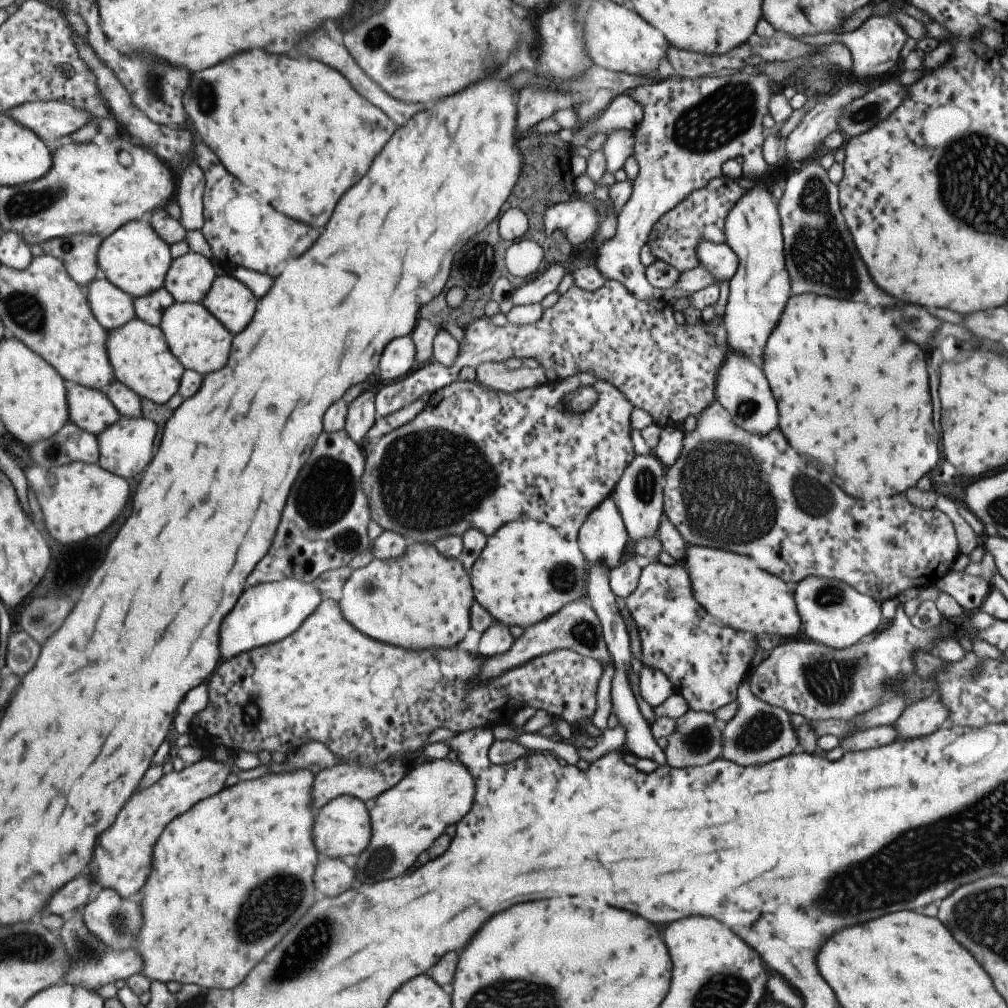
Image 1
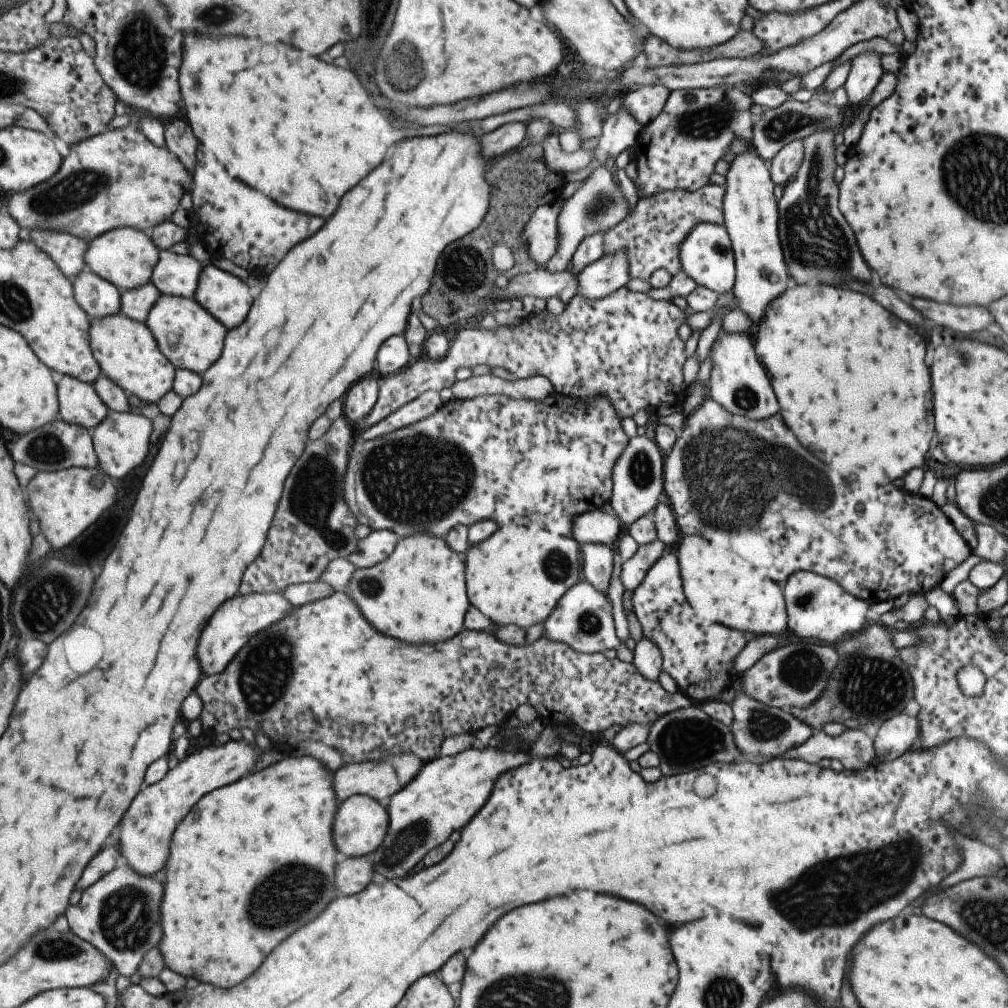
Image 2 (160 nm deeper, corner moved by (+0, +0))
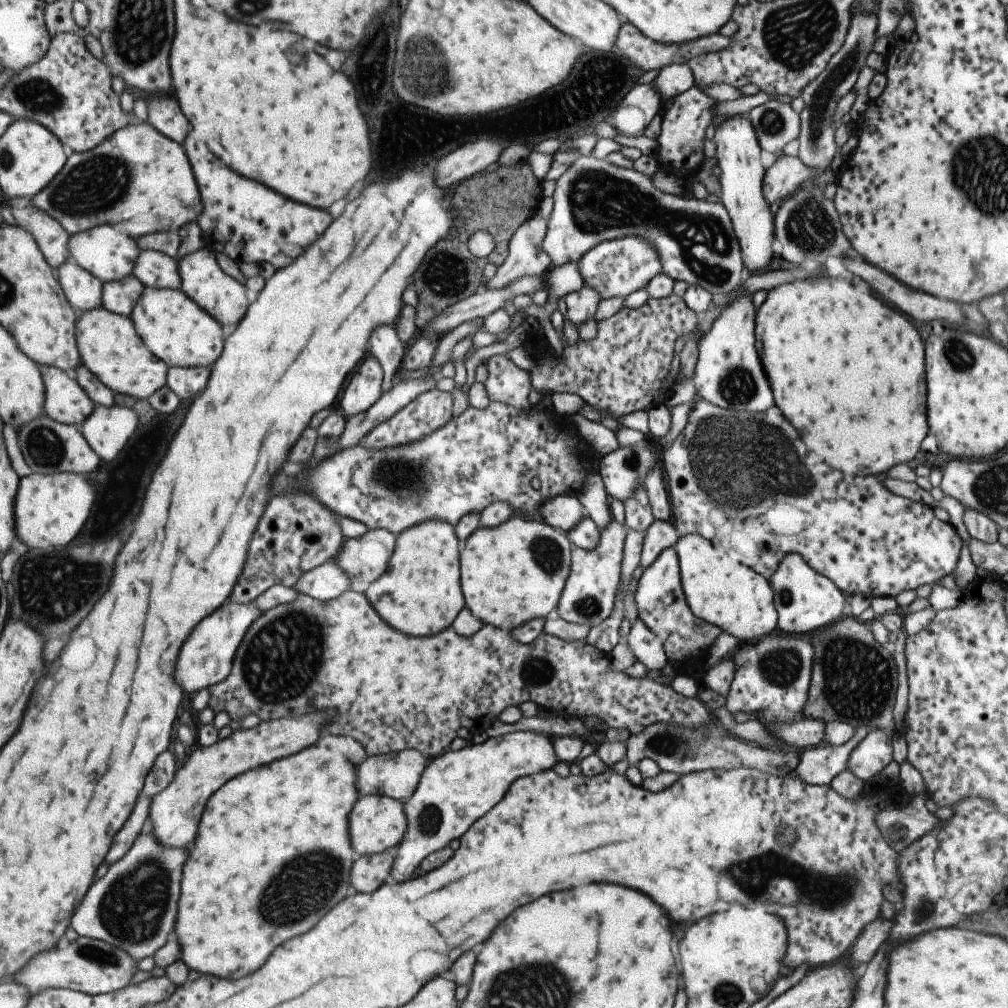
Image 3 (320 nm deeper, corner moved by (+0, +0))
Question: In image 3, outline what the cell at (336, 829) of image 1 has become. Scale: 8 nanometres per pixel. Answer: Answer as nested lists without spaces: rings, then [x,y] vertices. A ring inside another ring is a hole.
[[[383,795],[358,797],[347,816],[347,836],[351,850],[359,855],[373,855],[394,849],[405,834],[403,805]]]

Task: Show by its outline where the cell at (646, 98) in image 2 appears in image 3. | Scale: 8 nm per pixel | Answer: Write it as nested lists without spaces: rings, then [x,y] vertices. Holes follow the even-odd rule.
[[[671,64],[660,69],[651,84],[653,84],[653,90],[657,92],[657,96],[661,98],[659,100],[661,107],[667,100],[688,90],[694,85],[694,81],[691,70],[686,64]]]

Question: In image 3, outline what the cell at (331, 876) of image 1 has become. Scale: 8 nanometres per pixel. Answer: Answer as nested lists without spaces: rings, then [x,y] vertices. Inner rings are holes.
[[[394,849],[373,855],[361,855],[353,864],[349,872],[351,886],[357,892],[373,892],[377,890],[385,878],[389,876]]]

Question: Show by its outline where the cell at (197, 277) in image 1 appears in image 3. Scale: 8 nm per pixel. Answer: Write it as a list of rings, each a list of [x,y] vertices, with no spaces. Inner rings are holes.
[[[143,250],[135,258],[135,268],[131,275],[137,278],[143,287],[179,290],[179,262],[171,256],[153,250]]]

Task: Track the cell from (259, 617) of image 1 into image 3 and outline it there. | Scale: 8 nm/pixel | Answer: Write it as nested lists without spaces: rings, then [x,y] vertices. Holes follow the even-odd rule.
[[[247,602],[247,604],[225,604],[217,608],[213,614],[209,614],[207,618],[203,618],[179,648],[175,670],[173,670],[173,678],[179,684],[179,688],[185,694],[193,694],[227,678],[237,646],[241,643],[247,628],[259,616],[261,612],[255,608],[255,604]]]

